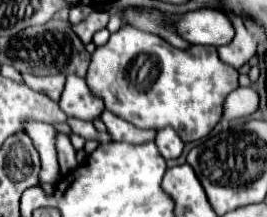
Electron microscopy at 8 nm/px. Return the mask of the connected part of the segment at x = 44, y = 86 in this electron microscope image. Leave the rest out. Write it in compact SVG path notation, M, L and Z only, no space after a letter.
M63 73L49 75L49 77L23 75L23 79L25 79L25 85L29 85L29 89L35 89L37 93L45 93L53 101L59 101L61 91L63 91L63 85L65 85L65 75Z

